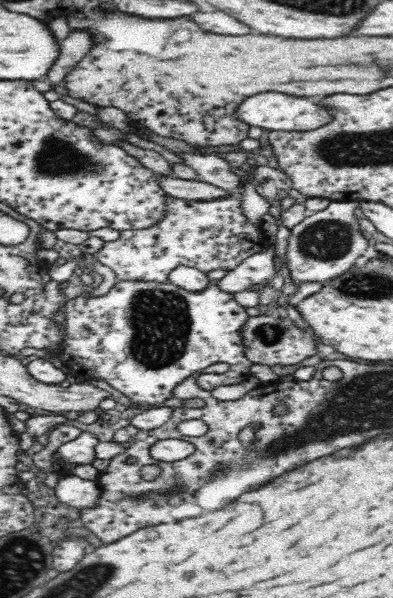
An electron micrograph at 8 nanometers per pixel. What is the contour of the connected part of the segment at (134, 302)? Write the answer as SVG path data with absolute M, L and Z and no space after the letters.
M124 280L117 281L117 283L111 288L109 294L101 296L101 298L88 299L81 296L81 298L73 298L65 304L66 312L66 334L62 341L61 348L58 351L58 356L62 362L70 369L71 378L77 381L88 381L90 379L104 380L107 384L111 385L115 390L119 390L128 396L132 402L143 407L157 407L163 406L165 400L174 397L174 388L181 384L188 376L191 376L193 372L197 370L203 370L215 362L225 362L228 366L227 370L223 374L215 374L215 388L217 386L227 386L227 384L239 384L245 382L251 377L250 368L252 362L243 355L243 345L241 345L241 335L239 330L241 326L245 324L247 320L247 312L245 307L239 305L234 299L234 294L226 294L215 287L215 281L210 281L210 285L203 292L188 292L179 288L173 283L150 283L137 280Z

